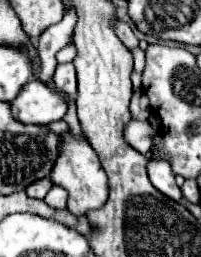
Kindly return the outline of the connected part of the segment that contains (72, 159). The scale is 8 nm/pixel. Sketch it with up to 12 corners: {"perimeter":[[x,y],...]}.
{"perimeter":[[70,130],[50,180],[76,216],[104,206],[108,178],[92,146]]}

